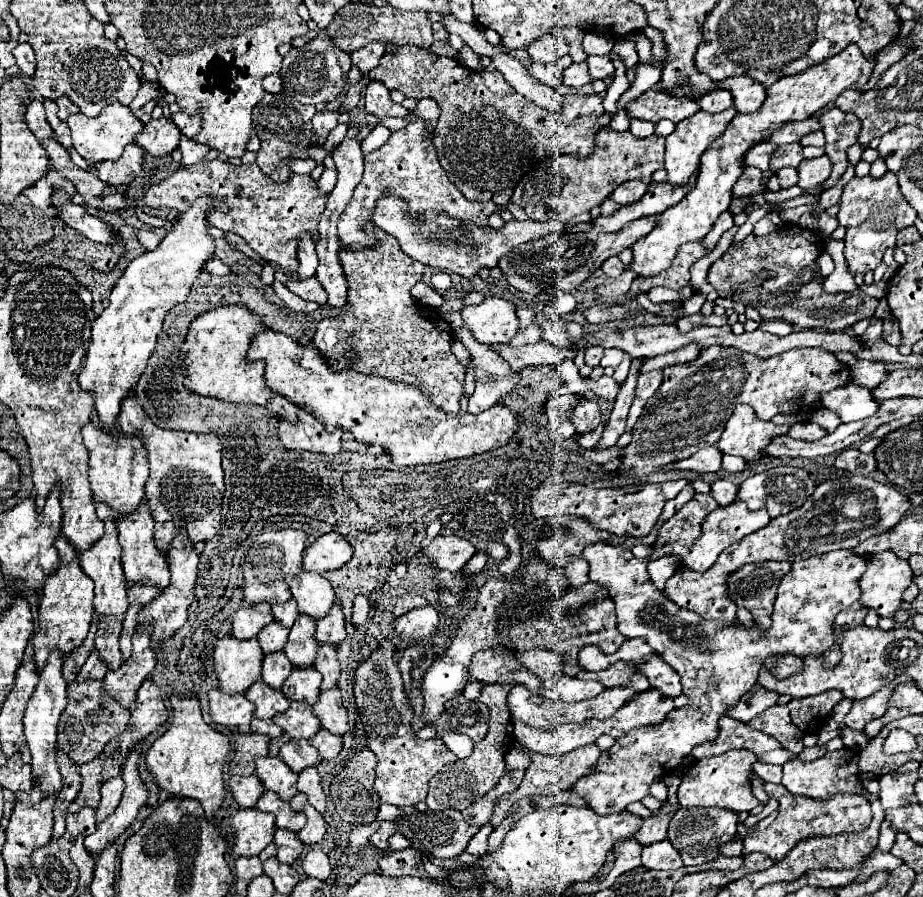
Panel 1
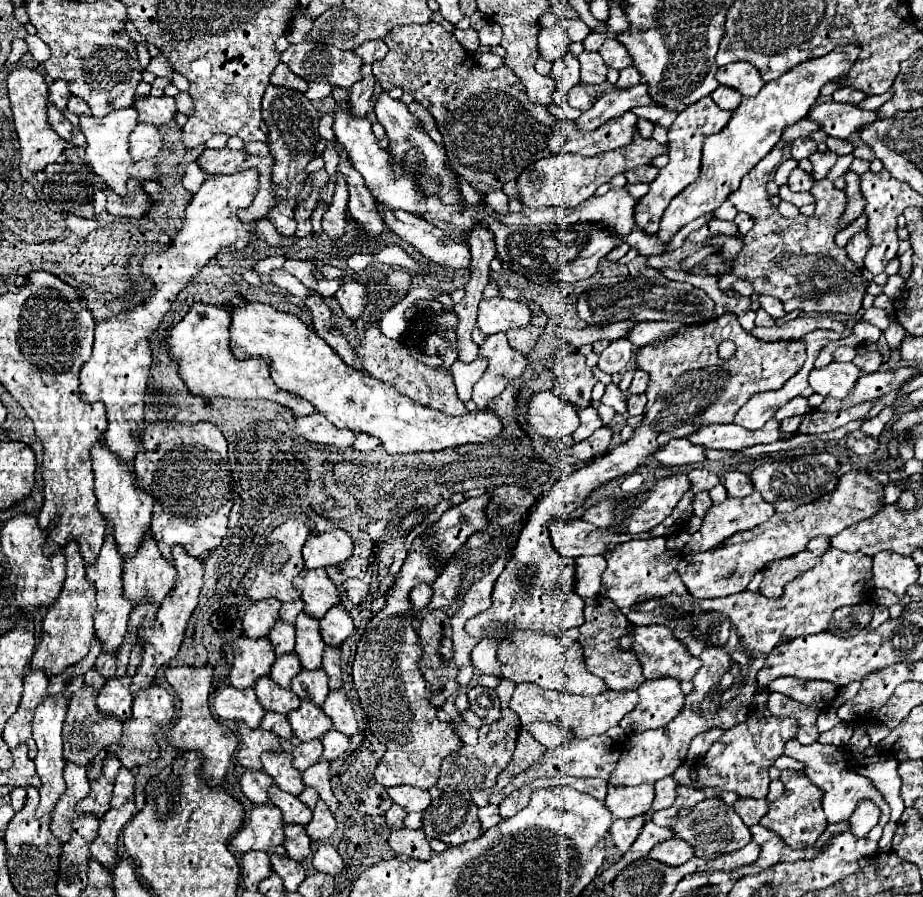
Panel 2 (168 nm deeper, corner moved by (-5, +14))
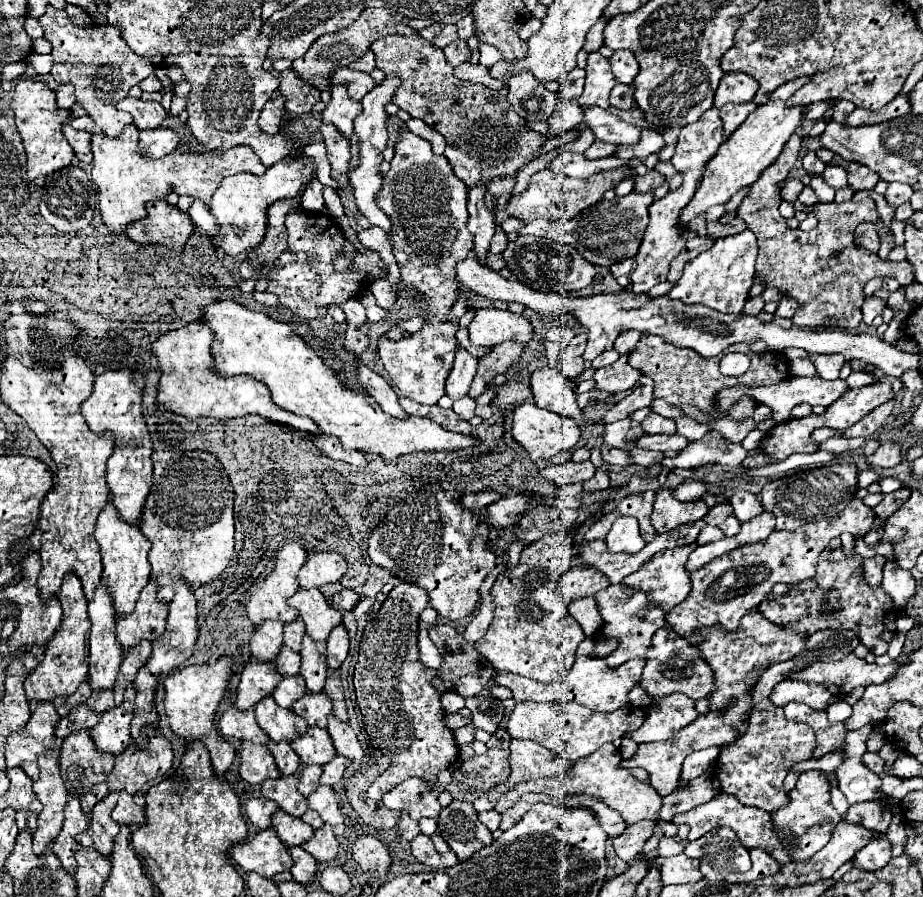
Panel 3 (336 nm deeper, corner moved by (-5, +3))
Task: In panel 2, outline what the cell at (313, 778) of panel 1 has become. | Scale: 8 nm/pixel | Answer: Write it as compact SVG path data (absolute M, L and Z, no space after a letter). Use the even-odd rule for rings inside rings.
M320 760L316 766L310 766L302 774L302 780L304 780L304 786L314 788L320 794L320 798L328 804L330 812L336 814L336 810L338 810L340 804L338 804L338 800L336 800L336 796L334 796L334 792L330 788L330 772L328 772L328 768L330 768L330 764L324 762L324 760Z

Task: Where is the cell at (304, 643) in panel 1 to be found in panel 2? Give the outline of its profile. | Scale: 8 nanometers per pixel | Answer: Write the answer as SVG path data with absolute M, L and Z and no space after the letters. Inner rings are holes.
M300 614L296 618L296 654L306 670L316 670L322 666L324 640L320 636L320 620Z

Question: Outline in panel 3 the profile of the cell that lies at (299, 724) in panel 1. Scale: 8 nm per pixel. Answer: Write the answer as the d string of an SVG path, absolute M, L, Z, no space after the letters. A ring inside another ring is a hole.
M308 727L306 733L296 737L290 745L298 753L302 763L324 765L332 761L332 757L336 755L336 749L332 745L332 739L328 737L328 731L320 727Z

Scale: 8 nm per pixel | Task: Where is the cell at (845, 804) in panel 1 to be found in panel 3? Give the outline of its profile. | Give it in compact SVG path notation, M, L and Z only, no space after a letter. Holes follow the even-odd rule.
M806 771L798 777L796 787L788 793L788 805L782 805L778 811L772 811L772 827L780 837L784 837L786 831L792 831L796 837L796 849L792 849L794 861L806 861L816 851L820 851L828 839L832 829L840 823L840 813L832 809L830 805L830 783L826 777L822 777L816 771Z

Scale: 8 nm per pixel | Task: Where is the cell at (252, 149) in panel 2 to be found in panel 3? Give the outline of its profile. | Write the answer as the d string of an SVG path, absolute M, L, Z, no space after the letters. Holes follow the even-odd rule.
M126 125L120 137L92 135L90 145L94 153L92 181L98 185L100 215L106 215L106 225L114 233L122 233L130 221L146 217L148 201L166 199L166 195L172 191L176 191L178 195L198 197L208 205L212 193L226 175L236 175L240 171L254 175L266 173L262 161L246 145L218 153L190 153L184 149L176 149L162 159L144 157L142 153L138 153L138 129L134 125Z

